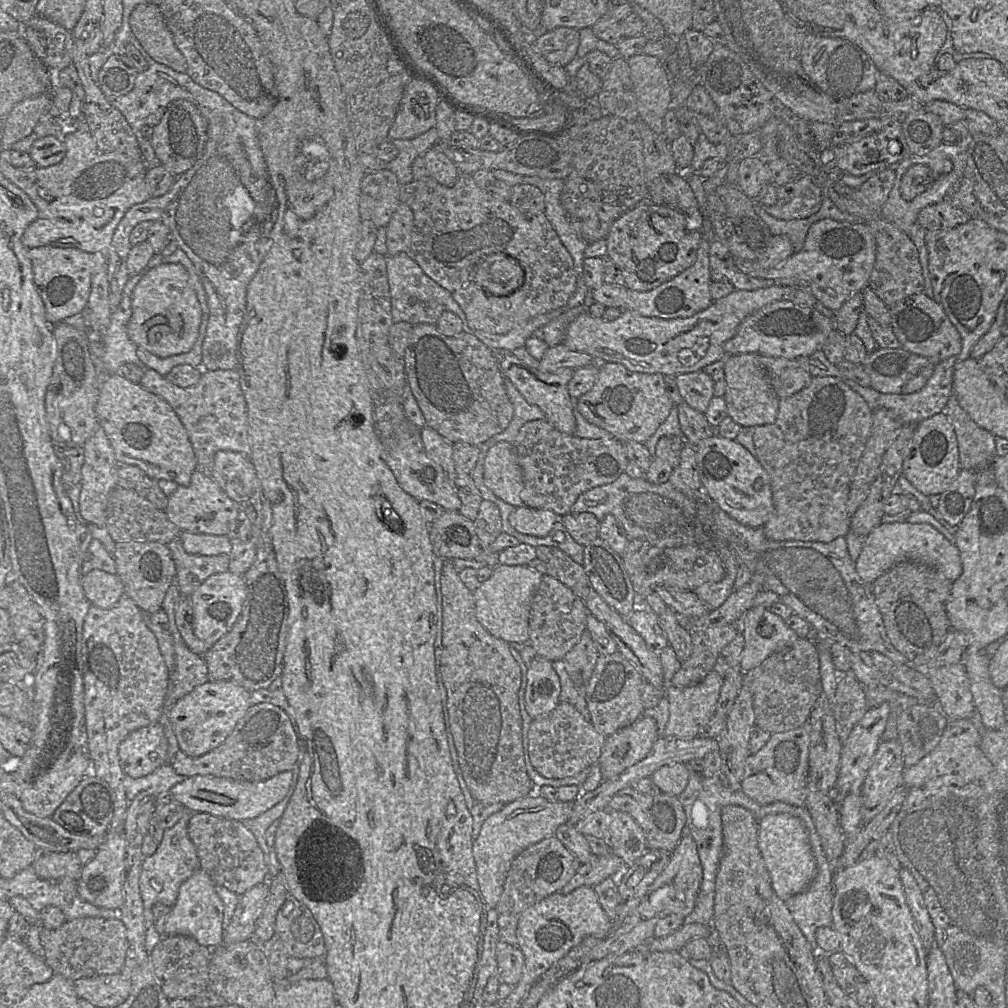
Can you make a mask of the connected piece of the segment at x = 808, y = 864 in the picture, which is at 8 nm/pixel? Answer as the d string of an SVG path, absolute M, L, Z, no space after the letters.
M784 813L767 814L758 821L758 848L770 874L775 894L786 901L804 891L816 874L816 862L811 852L803 822Z

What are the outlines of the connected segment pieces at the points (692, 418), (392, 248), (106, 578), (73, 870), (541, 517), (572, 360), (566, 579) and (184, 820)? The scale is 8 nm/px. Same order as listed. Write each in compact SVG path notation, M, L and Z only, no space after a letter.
M685 401L679 404L678 418L687 445L697 446L700 441L710 437L716 431L703 412L692 408Z
M400 202L387 225L387 255L409 254L413 224L412 210L408 205Z
M93 570L82 575L81 585L91 605L102 609L114 606L124 594L119 577L102 570Z
M37 847L32 861L36 875L44 880L69 877L77 880L82 864L74 851L53 852Z
M525 505L517 507L509 516L509 523L518 532L545 537L552 530L559 517L551 510L535 509Z
M564 343L549 347L541 360L539 368L541 371L555 371L560 368L578 369L596 362L593 357L587 353L573 351Z
M538 546L535 549L537 558L545 565L546 575L559 580L585 601L591 587L583 565L575 562L559 548Z
M185 808L182 818L174 826L164 830L163 839L158 843L155 853L144 857L142 860L139 890L144 906L146 921L145 948L148 953L153 950L162 937L154 926L153 906L161 903L172 907L177 900L181 884L199 869L199 858L195 846L188 835L188 824L195 813L201 812L194 812Z

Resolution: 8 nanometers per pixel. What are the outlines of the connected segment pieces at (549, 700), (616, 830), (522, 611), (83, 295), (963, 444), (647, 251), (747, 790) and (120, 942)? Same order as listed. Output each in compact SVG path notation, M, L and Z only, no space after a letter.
M535 656L527 667L525 710L533 719L550 713L559 703L560 681L552 661Z
M609 810L609 843L611 851L620 857L626 866L632 865L648 851L642 828L628 813L622 811Z
M528 565L495 566L490 577L473 591L476 618L479 623L493 636L508 643L526 644L529 639L531 600L543 575Z
M40 246L28 249L28 257L33 266L34 284L45 306L46 320L51 325L84 310L91 292L92 278L106 269L106 257L102 253L89 253L77 248Z
M951 395L944 413L950 420L958 443L960 470L992 469L996 455L994 435L979 426Z
M640 202L616 219L605 241L607 257L621 270L624 285L634 291L649 291L692 266L702 241L701 231L688 231L685 215L665 205Z
M805 722L800 727L781 733L770 734L767 743L745 761L741 782L743 793L761 805L784 802L805 807L808 793L809 745L811 726Z
M84 917L66 920L59 928L48 930L41 925L40 943L44 960L54 974L70 981L121 972L127 952L126 929L118 918Z

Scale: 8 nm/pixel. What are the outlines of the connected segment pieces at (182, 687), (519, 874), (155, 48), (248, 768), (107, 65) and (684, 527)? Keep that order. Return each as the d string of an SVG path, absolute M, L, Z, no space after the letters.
M176 579L166 591L162 609L168 617L168 632L172 636L175 667L170 673L167 692L168 712L173 703L195 687L209 681L208 669L204 657L194 654L184 643L175 623L175 604L179 596Z
M555 837L545 838L520 852L512 861L499 902L495 906L501 913L519 915L543 898L560 891L574 876L579 860Z
M150 2L137 5L129 24L135 38L154 61L177 72L186 72L186 59L176 47L159 5Z
M259 703L250 706L222 744L199 757L191 757L179 751L171 766L177 774L185 777L201 775L264 781L283 771L292 771L298 759L298 730L295 733L287 714L274 704Z
M111 54L101 67L95 83L107 99L114 99L133 89L138 73L125 55Z
M623 473L616 481L605 484L602 486L598 486L592 488L590 490L585 491L582 493L576 502L571 507L571 513L582 513L582 512L589 512L596 516L596 518L601 521L607 515L613 515L618 522L622 525L624 531L626 532L628 538L631 539L642 539L646 540L650 543L651 546L656 547L675 547L679 545L683 545L688 542L694 542L696 546L704 547L706 549L714 550L713 546L713 539L718 538L722 540L728 548L730 548L738 558L739 565L740 563L745 564L753 574L761 574L765 578L765 583L763 586L763 590L770 590L776 593L779 598L780 602L789 606L794 615L797 615L804 620L806 620L813 629L818 633L820 637L824 637L826 639L830 639L835 643L839 643L845 647L847 647L851 652L879 652L886 657L890 658L892 661L896 662L897 664L904 664L907 665L907 659L892 645L884 626L882 615L879 611L877 606L875 596L873 593L873 588L871 583L866 583L862 580L862 578L857 573L855 567L855 561L859 558L859 555L862 551L863 547L863 540L862 538L858 537L852 530L850 530L845 537L840 536L834 539L831 542L811 542L811 541L799 541L799 540L789 540L789 541L773 541L768 539L764 533L764 527L749 527L741 524L731 516L729 516L724 510L722 510L719 505L707 494L707 492L702 489L693 489L693 492L683 493L679 490L673 488L668 481L662 484L654 484L649 482L645 477L641 478L631 478L626 473Z

